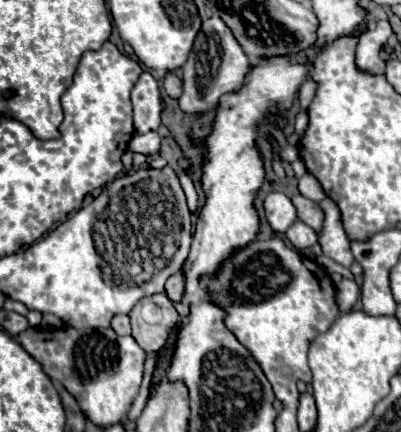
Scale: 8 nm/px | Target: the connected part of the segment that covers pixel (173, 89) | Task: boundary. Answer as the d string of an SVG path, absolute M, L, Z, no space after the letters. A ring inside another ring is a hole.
M168 72L166 78L164 78L164 90L166 90L168 96L180 98L180 94L182 94L182 80L178 76L174 76L174 74Z

